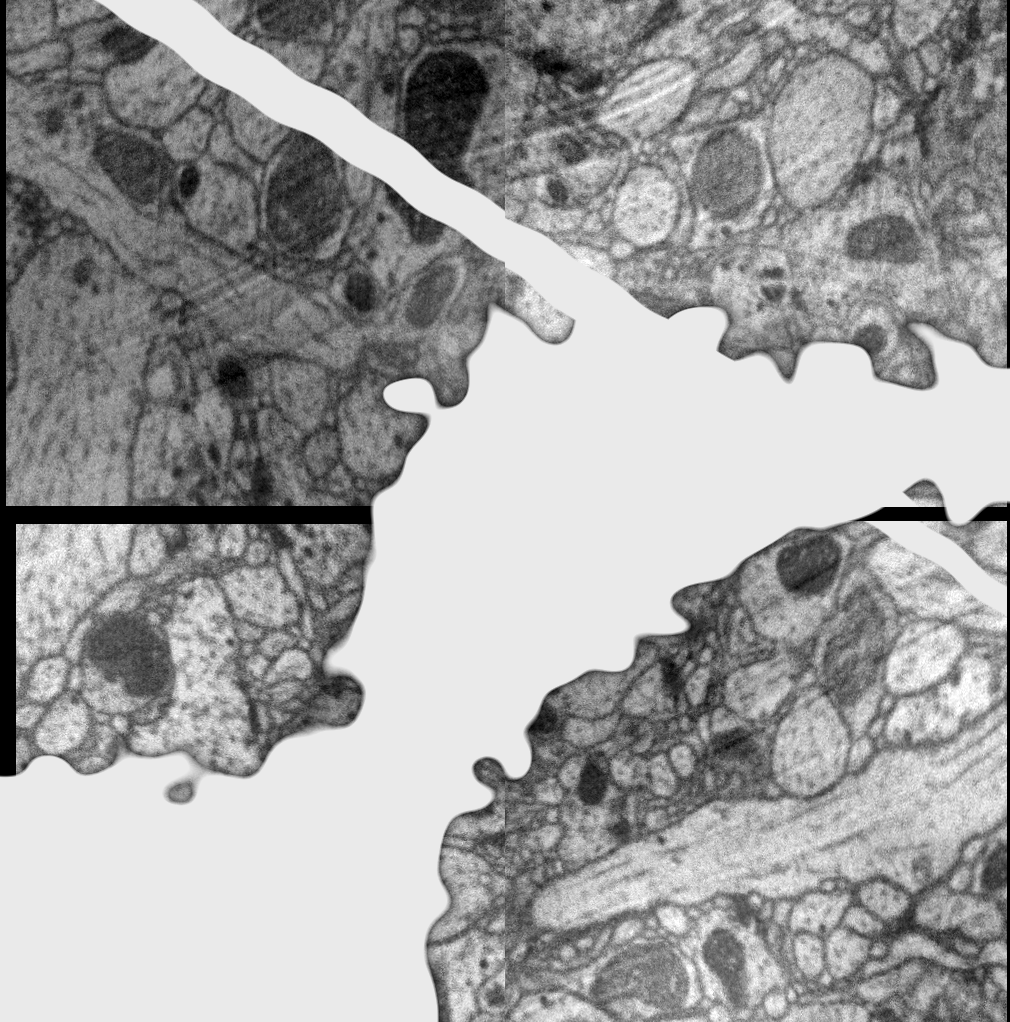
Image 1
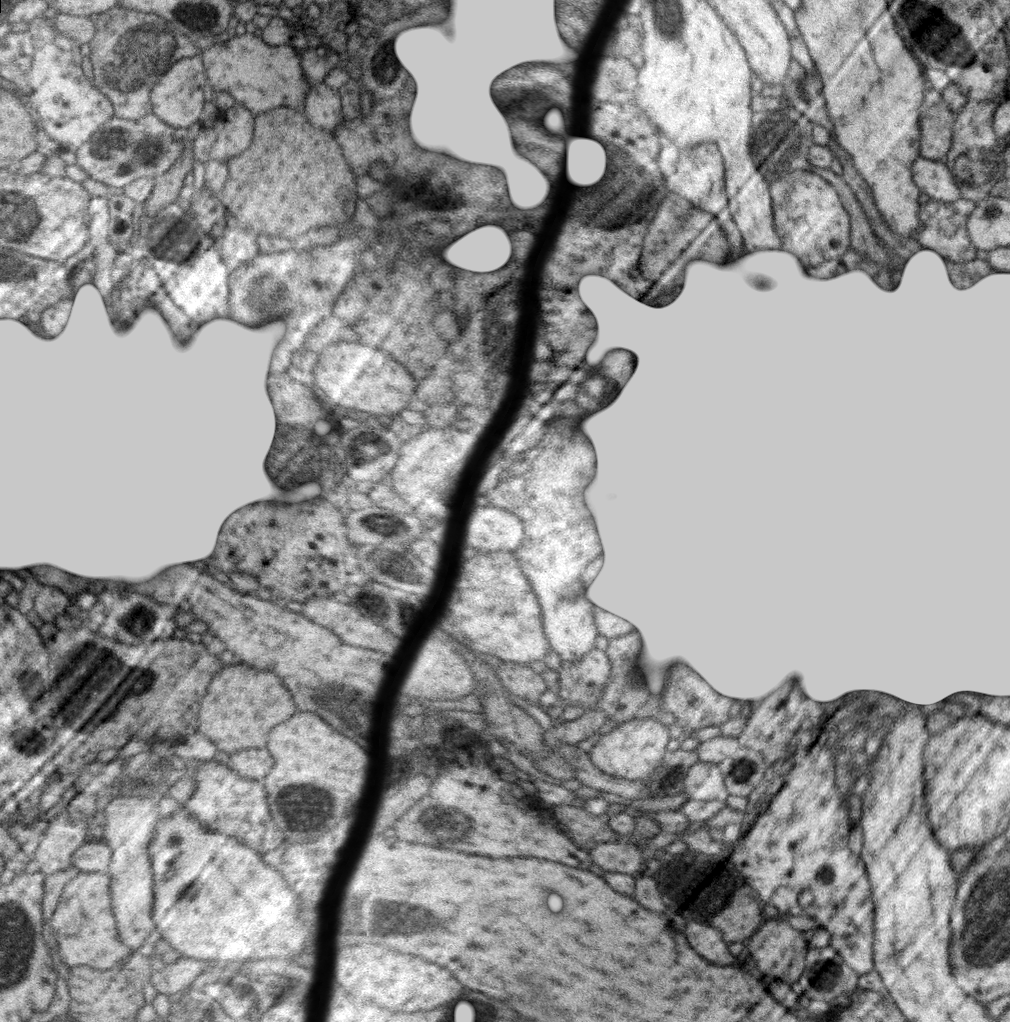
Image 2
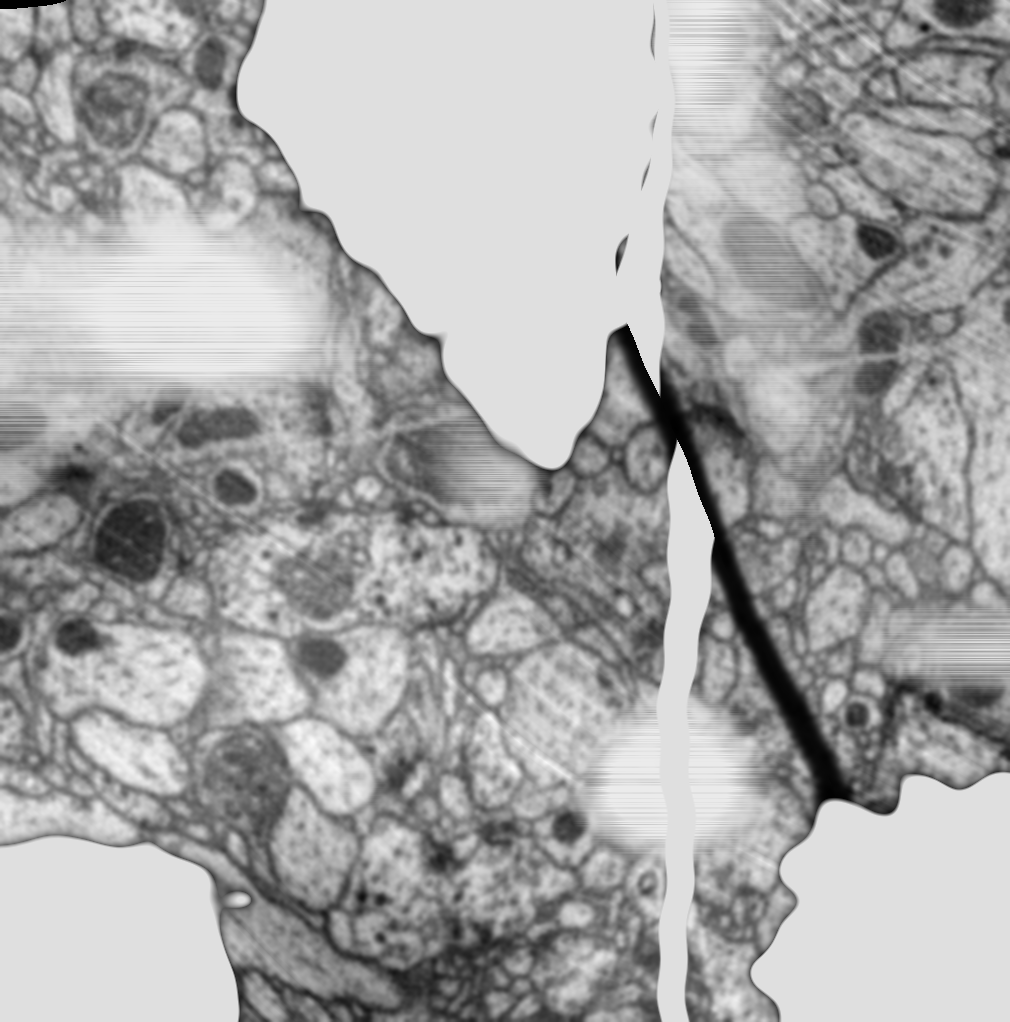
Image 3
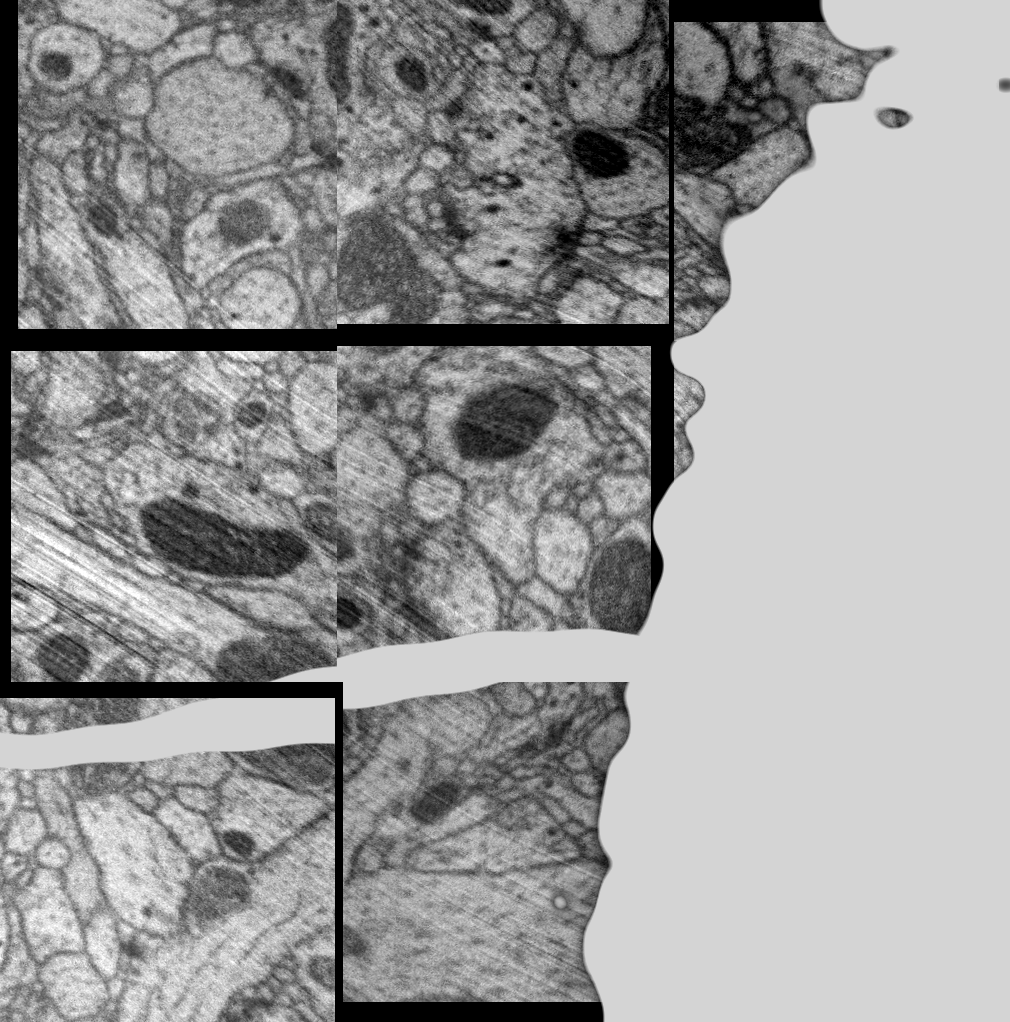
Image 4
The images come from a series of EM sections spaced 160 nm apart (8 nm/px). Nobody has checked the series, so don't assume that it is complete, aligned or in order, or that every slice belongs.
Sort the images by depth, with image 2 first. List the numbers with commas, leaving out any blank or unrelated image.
2, 3, 4, 1

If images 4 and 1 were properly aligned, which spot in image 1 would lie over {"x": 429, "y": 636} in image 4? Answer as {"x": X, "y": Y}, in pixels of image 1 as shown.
{"x": 343, "y": 388}

